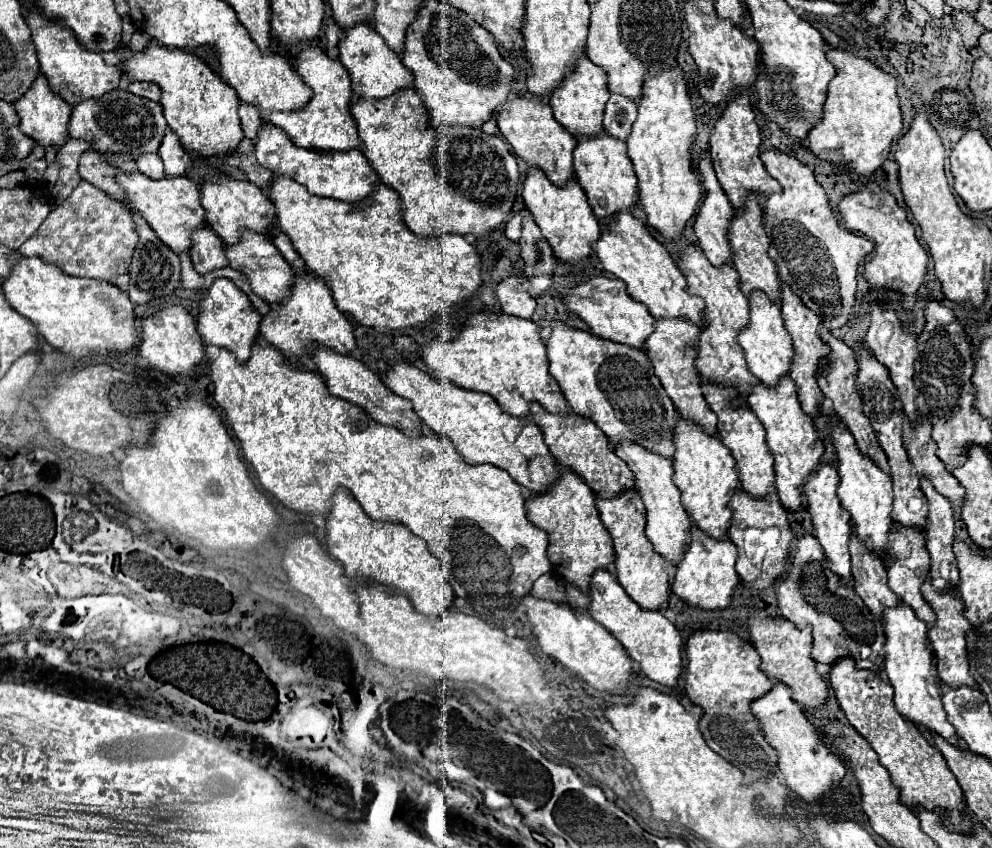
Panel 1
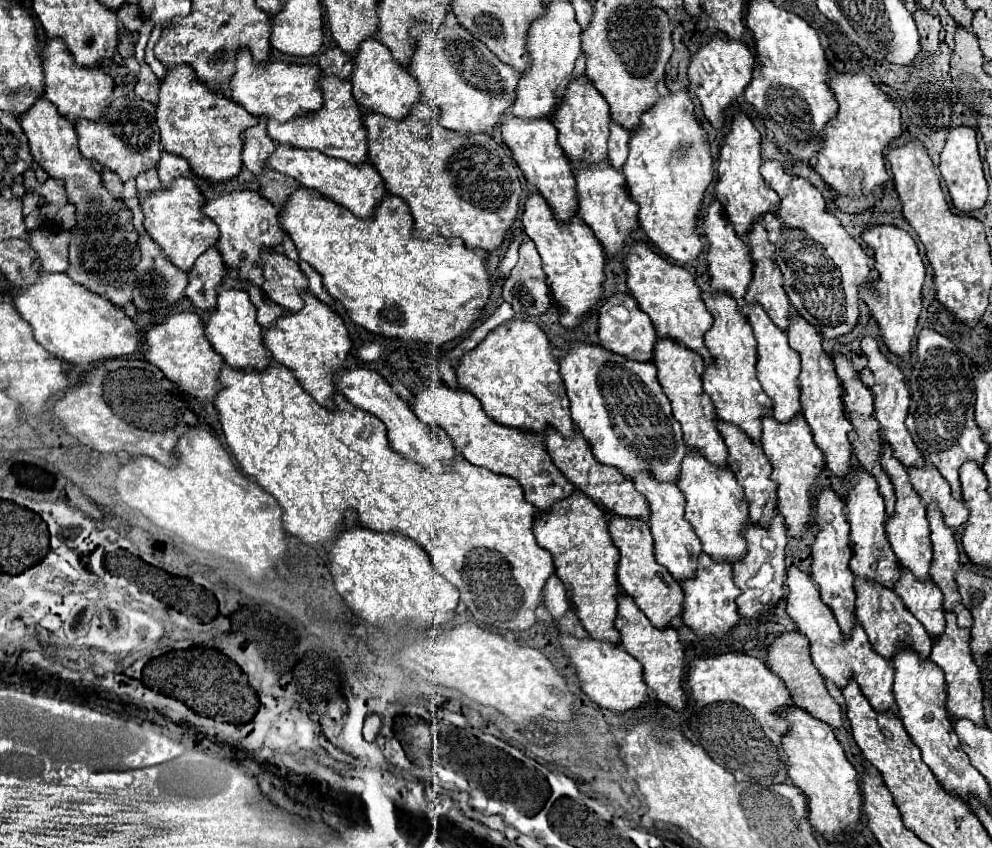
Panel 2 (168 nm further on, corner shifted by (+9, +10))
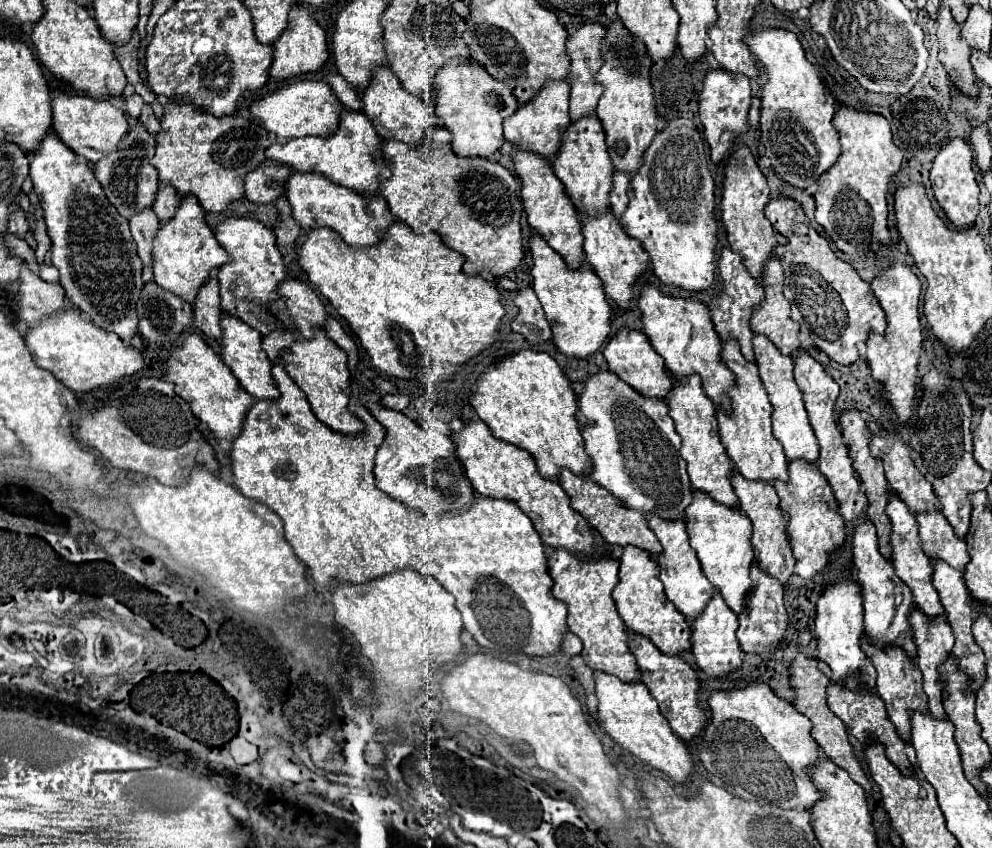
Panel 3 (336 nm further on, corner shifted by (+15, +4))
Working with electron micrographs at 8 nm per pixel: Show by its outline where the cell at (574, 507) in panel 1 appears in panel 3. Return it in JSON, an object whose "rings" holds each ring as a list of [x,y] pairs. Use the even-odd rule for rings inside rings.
{"rings":[[[553,550],[549,558],[549,574],[553,578],[553,596],[567,604],[569,630],[583,642],[583,660],[591,670],[601,670],[621,678],[623,682],[641,682],[641,670],[635,656],[629,650],[627,628],[619,618],[615,602],[611,598],[613,588],[619,582],[619,562],[613,558],[601,558],[599,562],[583,562],[565,550]]]}

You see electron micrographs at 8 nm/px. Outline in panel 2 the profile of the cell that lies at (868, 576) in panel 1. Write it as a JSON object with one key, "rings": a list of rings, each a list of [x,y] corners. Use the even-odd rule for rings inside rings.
{"rings":[[[855,578],[855,592],[857,592],[857,620],[865,628],[869,642],[873,648],[883,656],[883,658],[893,658],[899,642],[913,646],[921,656],[929,656],[931,652],[931,638],[927,630],[923,630],[923,624],[915,620],[915,616],[903,606],[901,598],[893,592],[887,590],[885,586],[879,586],[877,582],[867,582],[865,578]]]}

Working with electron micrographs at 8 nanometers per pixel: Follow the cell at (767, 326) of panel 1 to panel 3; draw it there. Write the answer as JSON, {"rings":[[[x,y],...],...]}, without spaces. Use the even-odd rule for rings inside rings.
{"rings":[[[755,334],[755,338],[753,338],[753,350],[755,350],[755,358],[757,358],[759,376],[763,380],[763,386],[767,388],[769,400],[775,408],[775,412],[773,412],[773,436],[783,444],[787,462],[805,460],[809,464],[815,464],[817,456],[819,456],[819,444],[817,444],[817,438],[811,430],[811,424],[807,420],[807,412],[805,412],[803,400],[801,400],[801,390],[793,378],[791,356],[783,356],[781,352],[777,352],[777,348],[773,348],[773,344],[769,344],[769,340],[765,336],[759,336],[759,334]]]}

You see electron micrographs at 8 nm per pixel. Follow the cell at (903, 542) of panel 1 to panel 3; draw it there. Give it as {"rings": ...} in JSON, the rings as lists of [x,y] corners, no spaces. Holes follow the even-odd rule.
{"rings":[[[917,606],[911,610],[909,618],[913,626],[913,638],[919,650],[917,668],[923,674],[923,690],[929,696],[929,712],[933,712],[933,716],[945,716],[943,712],[945,688],[941,688],[941,674],[937,672],[937,668],[953,648],[955,638],[951,626],[947,624],[945,616],[929,620],[925,614],[921,614]]]}

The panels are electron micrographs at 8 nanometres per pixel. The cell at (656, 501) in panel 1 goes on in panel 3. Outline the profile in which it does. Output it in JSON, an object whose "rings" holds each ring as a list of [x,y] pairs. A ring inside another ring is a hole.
{"rings":[[[647,516],[647,524],[655,532],[657,540],[663,546],[661,556],[657,556],[657,564],[659,564],[659,570],[661,570],[659,578],[665,584],[665,594],[675,604],[675,608],[679,612],[683,612],[689,622],[693,622],[697,616],[701,616],[701,612],[705,610],[705,606],[713,598],[715,588],[705,578],[705,574],[703,574],[703,570],[699,566],[695,550],[689,544],[689,536],[687,536],[685,524],[681,524],[681,522],[667,522],[667,520],[661,520],[657,516]]]}

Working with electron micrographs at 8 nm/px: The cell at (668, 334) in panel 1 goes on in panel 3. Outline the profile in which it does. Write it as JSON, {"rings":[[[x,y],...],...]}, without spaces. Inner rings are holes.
{"rings":[[[689,376],[689,380],[677,382],[673,386],[673,392],[665,400],[669,406],[669,416],[675,422],[675,428],[683,440],[681,446],[681,458],[687,462],[687,474],[691,478],[691,484],[695,490],[705,492],[711,496],[715,502],[721,502],[723,506],[739,508],[739,500],[733,492],[731,486],[731,474],[733,474],[733,462],[729,460],[725,446],[721,444],[719,438],[719,424],[717,424],[717,408],[715,404],[707,398],[707,394],[701,388],[701,378],[699,376]]]}

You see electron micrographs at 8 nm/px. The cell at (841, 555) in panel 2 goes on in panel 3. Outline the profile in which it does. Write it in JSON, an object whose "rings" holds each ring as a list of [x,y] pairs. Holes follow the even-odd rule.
{"rings":[[[841,578],[839,582],[827,586],[817,602],[817,618],[815,618],[815,638],[819,660],[823,660],[831,668],[831,680],[843,682],[849,690],[875,690],[875,668],[869,656],[861,650],[863,636],[863,600],[859,594],[859,586]]]}

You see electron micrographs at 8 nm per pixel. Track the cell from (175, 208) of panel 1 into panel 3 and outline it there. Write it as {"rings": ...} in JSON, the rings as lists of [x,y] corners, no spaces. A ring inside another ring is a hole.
{"rings":[[[183,196],[179,200],[179,210],[175,212],[175,216],[169,222],[161,224],[161,228],[157,230],[153,242],[153,280],[161,288],[193,304],[199,288],[207,280],[211,280],[217,274],[217,270],[227,262],[229,262],[229,254],[215,240],[215,234],[205,222],[205,210],[197,202],[197,198]]]}

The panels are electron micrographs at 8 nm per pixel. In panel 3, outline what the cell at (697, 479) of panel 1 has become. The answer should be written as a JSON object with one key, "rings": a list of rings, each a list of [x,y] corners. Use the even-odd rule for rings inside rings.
{"rings":[[[695,490],[693,494],[695,500],[687,508],[687,534],[691,546],[697,552],[697,558],[701,562],[707,580],[717,588],[717,592],[721,592],[727,606],[735,614],[741,614],[747,606],[745,600],[753,590],[753,582],[749,578],[751,564],[755,560],[755,552],[751,546],[751,522],[737,508],[727,508],[723,504],[717,504],[699,490]]]}

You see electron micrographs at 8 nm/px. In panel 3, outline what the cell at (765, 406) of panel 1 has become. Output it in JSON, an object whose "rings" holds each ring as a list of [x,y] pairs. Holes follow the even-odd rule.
{"rings":[[[805,460],[791,462],[789,482],[773,482],[773,486],[781,498],[779,508],[789,514],[787,532],[791,538],[793,554],[797,558],[795,574],[805,580],[817,580],[829,564],[829,558],[845,544],[845,526],[837,512],[837,500],[831,492],[831,486],[815,468],[815,464],[807,464]]]}

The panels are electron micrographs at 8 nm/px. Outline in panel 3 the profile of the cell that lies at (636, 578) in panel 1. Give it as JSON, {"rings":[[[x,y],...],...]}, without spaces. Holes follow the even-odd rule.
{"rings":[[[635,546],[623,548],[619,584],[613,590],[613,600],[627,630],[649,638],[663,654],[681,656],[683,652],[691,650],[691,626],[687,624],[685,616],[667,600],[663,584],[657,576],[657,562],[645,550]]]}

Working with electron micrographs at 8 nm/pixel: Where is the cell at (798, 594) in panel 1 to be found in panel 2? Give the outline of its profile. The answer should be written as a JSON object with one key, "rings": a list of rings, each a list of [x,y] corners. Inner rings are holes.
{"rings":[[[791,566],[787,570],[787,596],[785,596],[785,610],[789,618],[795,622],[795,628],[809,638],[811,642],[811,660],[815,668],[829,680],[837,684],[837,688],[843,688],[847,684],[847,678],[853,676],[863,694],[871,700],[871,706],[875,710],[887,710],[895,706],[893,694],[891,694],[891,682],[895,670],[887,660],[883,660],[881,654],[877,654],[861,628],[859,622],[851,628],[851,634],[845,636],[831,612],[831,608],[821,600],[819,590],[813,582],[813,578],[807,572],[801,572],[797,566]]]}

